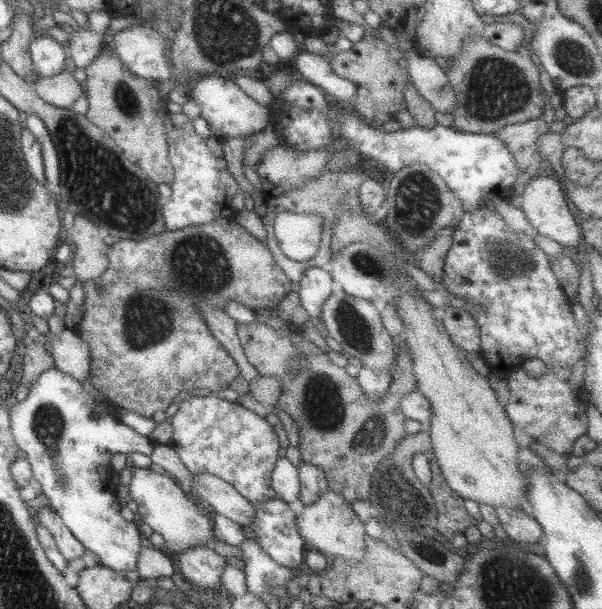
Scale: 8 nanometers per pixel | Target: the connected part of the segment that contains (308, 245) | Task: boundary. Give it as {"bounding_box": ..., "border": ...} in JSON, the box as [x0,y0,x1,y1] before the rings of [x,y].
{"bounding_box":[272,212,323,262],"border":[[[278,212],[272,227],[282,254],[297,262],[310,260],[321,242],[321,223],[323,218],[317,214]]]}

